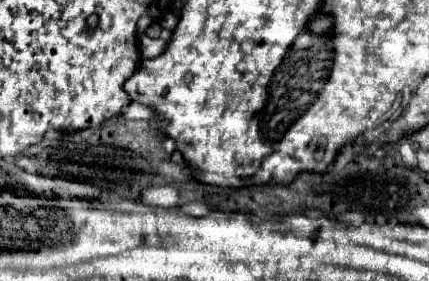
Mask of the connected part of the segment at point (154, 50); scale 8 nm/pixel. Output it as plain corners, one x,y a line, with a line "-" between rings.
147,35
139,37
139,51
143,59
153,59
157,55
161,55
167,49
167,41
163,39
151,39

